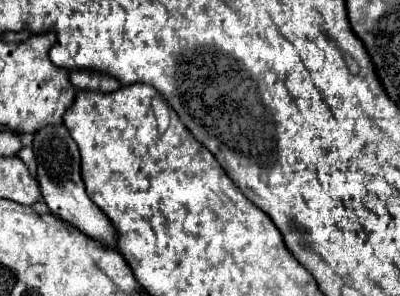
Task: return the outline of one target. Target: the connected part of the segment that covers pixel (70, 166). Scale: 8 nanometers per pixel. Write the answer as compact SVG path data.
M46 125L44 129L38 129L34 133L32 149L38 163L38 183L42 189L42 197L52 213L56 213L62 221L78 227L80 231L88 233L92 239L100 239L100 243L108 247L116 247L116 233L108 217L90 201L86 195L86 187L80 175L80 153L78 145L70 137L68 129L64 125Z

